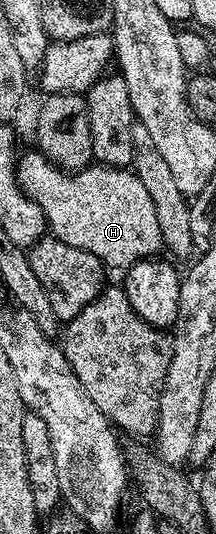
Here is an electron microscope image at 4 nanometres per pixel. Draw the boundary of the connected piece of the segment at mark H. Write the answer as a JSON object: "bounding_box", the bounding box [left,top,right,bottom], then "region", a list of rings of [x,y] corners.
{"bounding_box":[16,152,162,271],"region":[[[32,152],[16,158],[17,183],[37,206],[40,216],[45,216],[53,232],[50,234],[56,240],[87,251],[92,257],[98,257],[102,266],[114,265],[120,271],[162,252],[155,203],[151,203],[147,187],[139,183],[132,168],[91,163],[86,169],[66,171],[44,153]]]}

